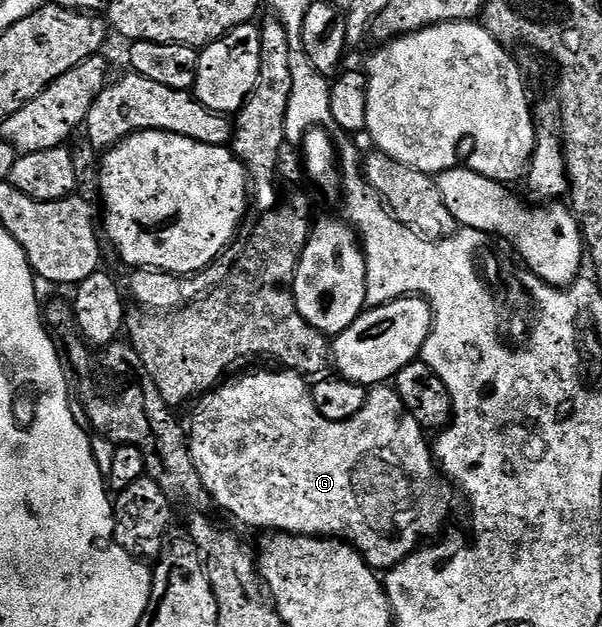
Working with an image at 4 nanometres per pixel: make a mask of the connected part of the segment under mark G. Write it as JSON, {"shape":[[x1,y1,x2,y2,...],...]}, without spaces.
{"shape":[[288,369,276,370,257,371,254,375,245,375,242,379,235,380,230,387,218,386,196,404,197,416,193,419,193,428,190,426,187,431,189,453,212,502,214,504,217,502,227,514,234,515,241,523,246,523,249,527,262,527,265,533,319,535,326,539,342,540,354,547,363,556,365,562,374,569,388,569,399,565,426,541,436,540,442,534,441,522,449,511,451,487,439,474,430,440,425,440,427,438,425,428,419,425,419,421,415,421,415,417,411,417,407,405,403,405,399,397,396,386,378,385,372,388,366,394,363,409,359,409,359,413,355,413,355,417,351,417,346,423,340,423,327,421,327,417,323,417,319,409,315,409,310,384,298,372]]}

